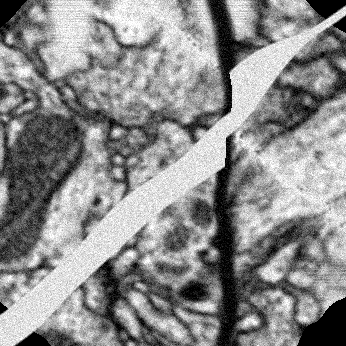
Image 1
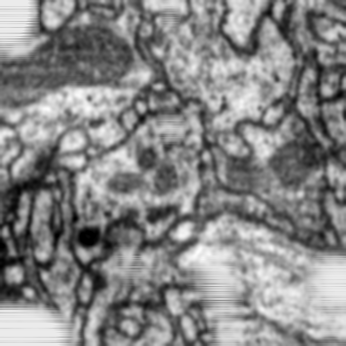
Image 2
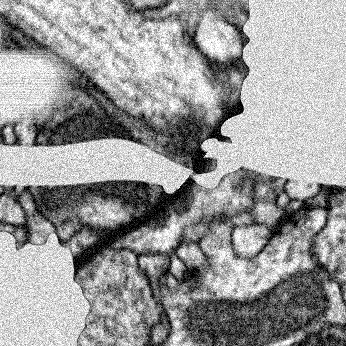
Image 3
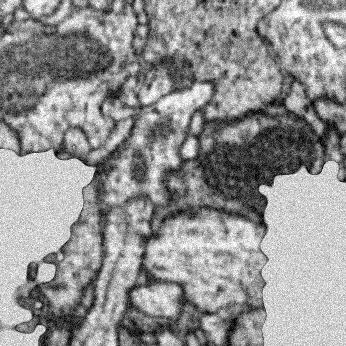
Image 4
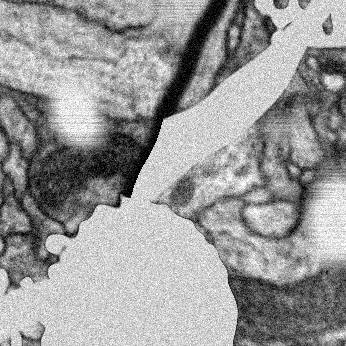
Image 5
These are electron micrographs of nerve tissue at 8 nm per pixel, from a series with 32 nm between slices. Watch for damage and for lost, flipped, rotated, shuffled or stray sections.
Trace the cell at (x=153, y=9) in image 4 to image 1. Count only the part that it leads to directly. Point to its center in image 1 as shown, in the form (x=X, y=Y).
(x=169, y=75)

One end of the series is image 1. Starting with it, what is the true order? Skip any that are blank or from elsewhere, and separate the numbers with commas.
1, 2, 5, 3, 4

